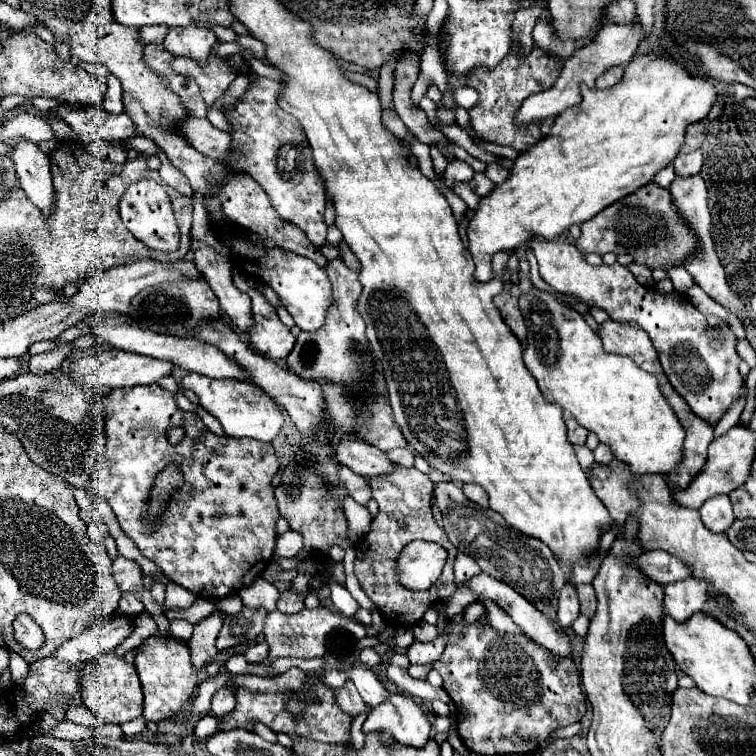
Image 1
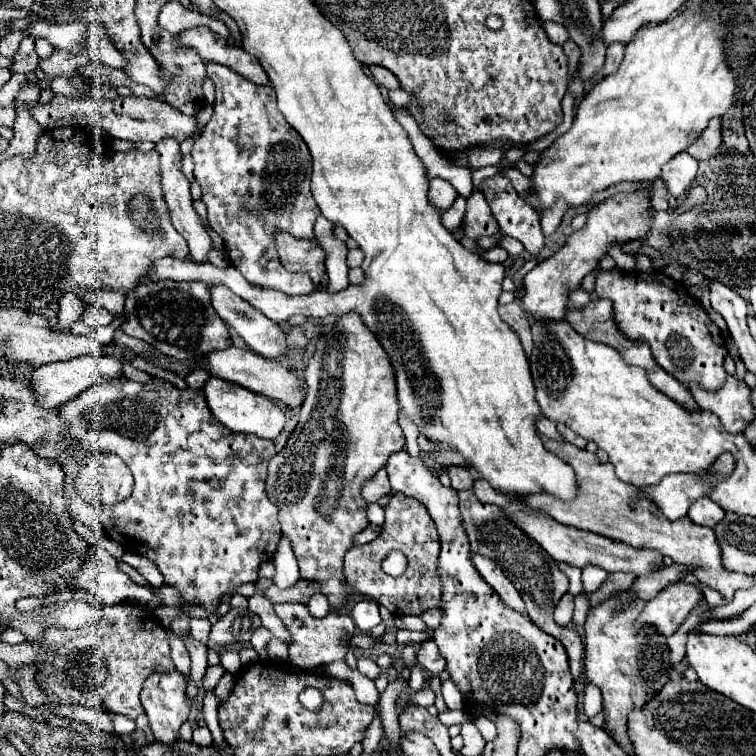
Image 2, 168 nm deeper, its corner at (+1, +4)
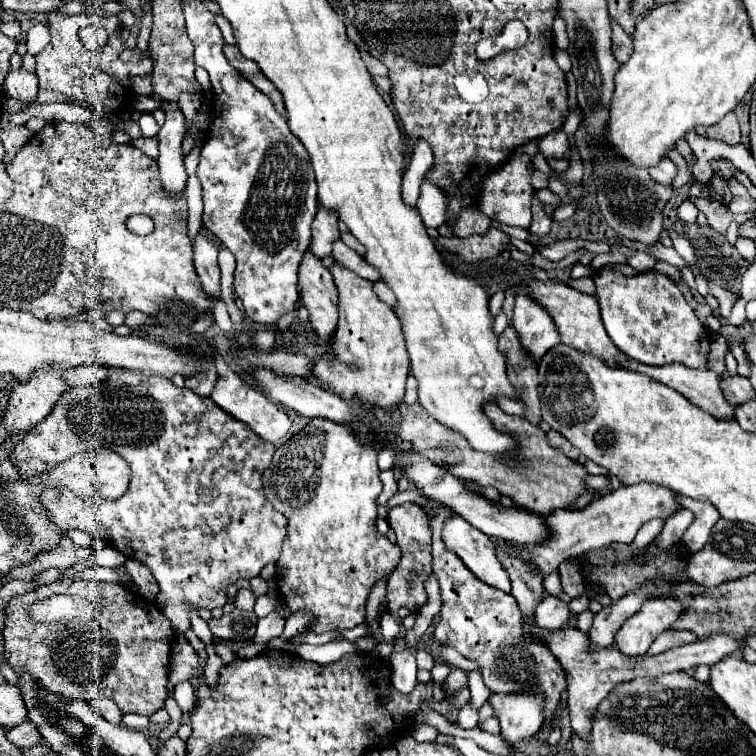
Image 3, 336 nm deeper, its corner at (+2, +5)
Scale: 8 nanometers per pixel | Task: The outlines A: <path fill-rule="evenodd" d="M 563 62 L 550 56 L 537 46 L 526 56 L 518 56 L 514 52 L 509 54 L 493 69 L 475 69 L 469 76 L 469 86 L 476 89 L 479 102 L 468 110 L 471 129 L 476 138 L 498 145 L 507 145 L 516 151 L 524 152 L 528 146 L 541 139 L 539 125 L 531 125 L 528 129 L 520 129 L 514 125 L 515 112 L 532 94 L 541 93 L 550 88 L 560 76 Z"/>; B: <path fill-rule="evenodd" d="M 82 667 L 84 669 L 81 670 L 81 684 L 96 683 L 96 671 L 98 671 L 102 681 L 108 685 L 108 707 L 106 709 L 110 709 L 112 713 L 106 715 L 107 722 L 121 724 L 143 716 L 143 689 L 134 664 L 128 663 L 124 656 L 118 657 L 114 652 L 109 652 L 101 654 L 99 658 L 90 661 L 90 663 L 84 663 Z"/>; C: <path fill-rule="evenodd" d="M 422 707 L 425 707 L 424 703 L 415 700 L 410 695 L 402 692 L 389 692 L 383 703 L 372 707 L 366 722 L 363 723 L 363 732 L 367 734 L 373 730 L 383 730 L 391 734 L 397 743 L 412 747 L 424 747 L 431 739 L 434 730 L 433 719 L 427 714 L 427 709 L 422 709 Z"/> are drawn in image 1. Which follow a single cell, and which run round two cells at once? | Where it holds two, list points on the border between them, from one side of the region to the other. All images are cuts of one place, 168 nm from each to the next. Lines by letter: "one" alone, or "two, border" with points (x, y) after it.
A: one
B: one
C: one

